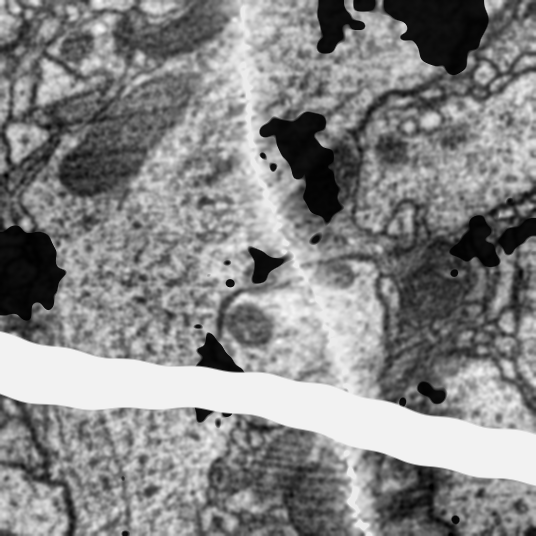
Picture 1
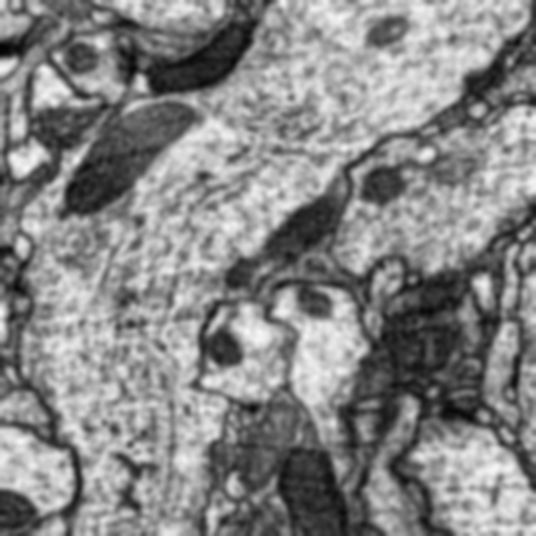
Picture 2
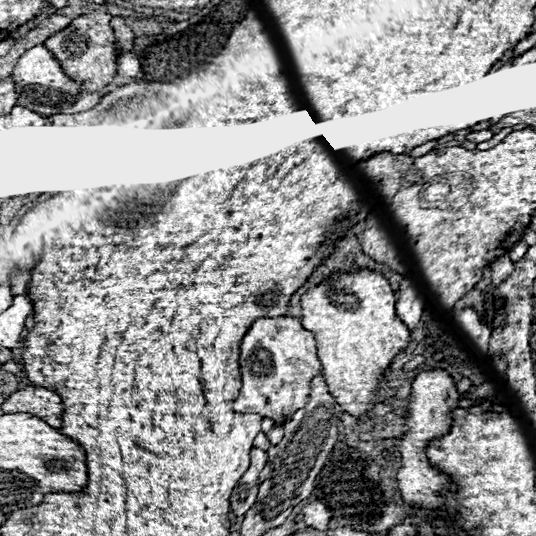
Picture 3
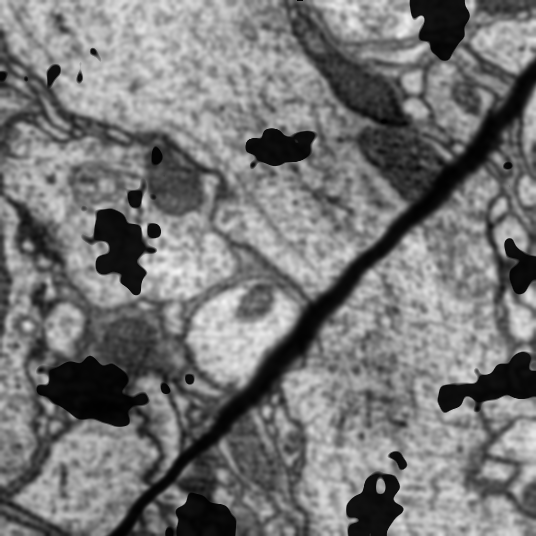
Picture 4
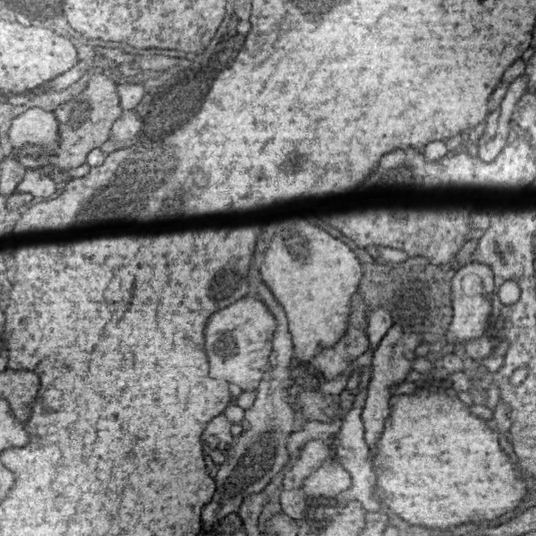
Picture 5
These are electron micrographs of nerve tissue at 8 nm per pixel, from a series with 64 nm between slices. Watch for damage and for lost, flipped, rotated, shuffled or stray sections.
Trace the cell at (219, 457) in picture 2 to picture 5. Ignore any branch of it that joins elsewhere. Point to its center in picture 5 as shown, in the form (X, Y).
(216, 441)

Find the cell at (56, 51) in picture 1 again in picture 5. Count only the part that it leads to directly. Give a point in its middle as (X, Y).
(86, 124)

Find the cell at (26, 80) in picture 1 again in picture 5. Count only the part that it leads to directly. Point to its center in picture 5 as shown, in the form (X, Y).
(12, 172)

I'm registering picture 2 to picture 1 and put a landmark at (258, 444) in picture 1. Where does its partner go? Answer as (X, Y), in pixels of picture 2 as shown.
(250, 424)

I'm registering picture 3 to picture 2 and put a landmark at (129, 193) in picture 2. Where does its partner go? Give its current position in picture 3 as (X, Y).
(150, 221)

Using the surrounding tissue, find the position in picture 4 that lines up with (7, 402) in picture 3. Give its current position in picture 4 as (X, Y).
(534, 407)

